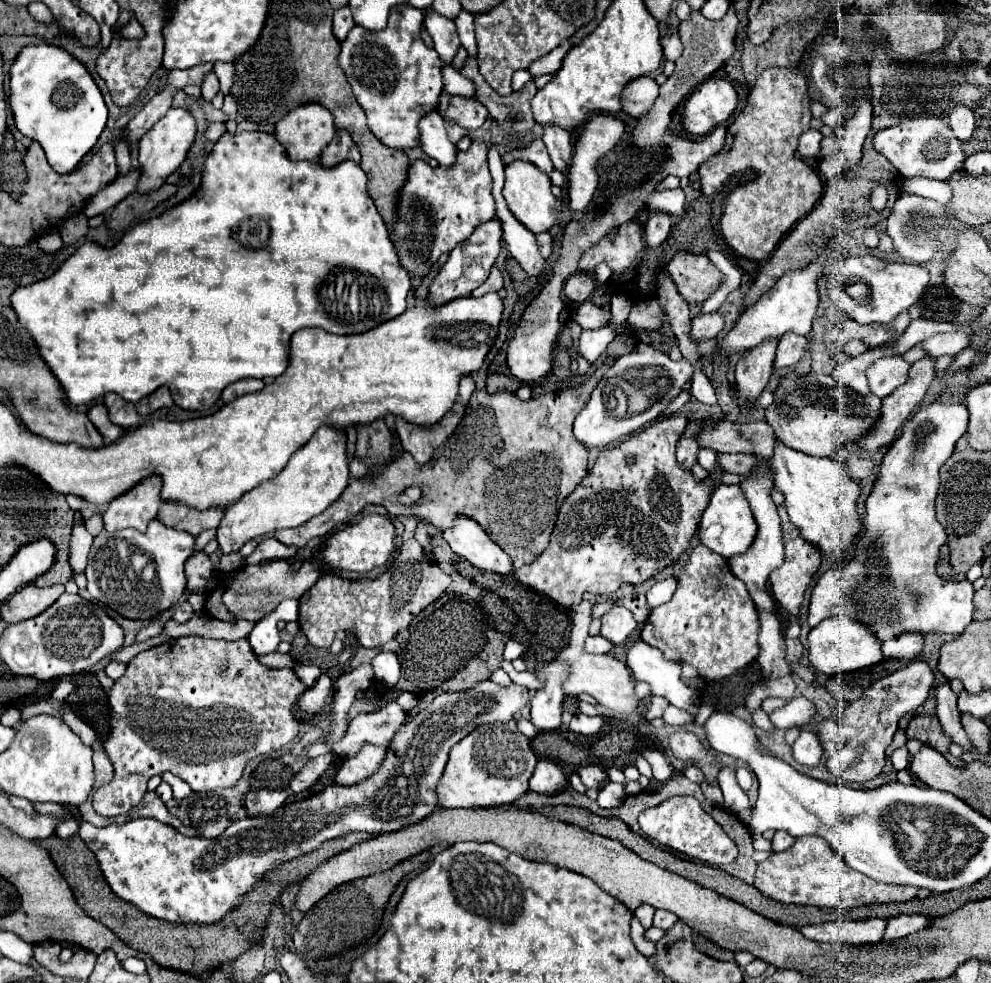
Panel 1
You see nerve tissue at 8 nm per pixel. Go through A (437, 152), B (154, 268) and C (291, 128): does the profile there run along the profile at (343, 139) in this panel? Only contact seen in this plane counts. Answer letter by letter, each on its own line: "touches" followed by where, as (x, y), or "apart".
A: apart
B: touches (337, 164)
C: touches (327, 144)

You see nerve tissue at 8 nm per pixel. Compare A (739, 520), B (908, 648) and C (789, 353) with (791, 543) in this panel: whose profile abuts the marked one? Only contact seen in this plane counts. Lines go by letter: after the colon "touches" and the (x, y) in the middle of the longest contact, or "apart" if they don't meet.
A: apart
B: apart
C: apart

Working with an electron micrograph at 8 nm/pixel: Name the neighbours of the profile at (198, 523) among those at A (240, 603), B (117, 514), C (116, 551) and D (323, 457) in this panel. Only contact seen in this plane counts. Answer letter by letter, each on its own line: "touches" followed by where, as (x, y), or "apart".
A: apart
B: touches (158, 509)
C: touches (175, 528)
D: touches (221, 518)

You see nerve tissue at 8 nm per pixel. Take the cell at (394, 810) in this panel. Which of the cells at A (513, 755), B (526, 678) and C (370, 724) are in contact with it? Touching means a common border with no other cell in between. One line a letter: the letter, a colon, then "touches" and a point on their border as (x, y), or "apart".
A: touches (457, 743)
B: touches (522, 685)
C: touches (394, 735)

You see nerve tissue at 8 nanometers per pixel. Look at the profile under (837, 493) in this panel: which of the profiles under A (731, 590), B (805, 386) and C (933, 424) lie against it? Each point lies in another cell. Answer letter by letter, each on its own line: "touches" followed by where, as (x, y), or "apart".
A: apart
B: touches (801, 451)
C: touches (855, 538)

